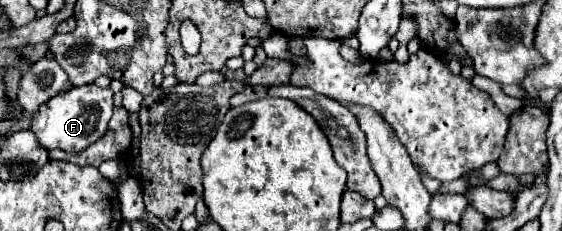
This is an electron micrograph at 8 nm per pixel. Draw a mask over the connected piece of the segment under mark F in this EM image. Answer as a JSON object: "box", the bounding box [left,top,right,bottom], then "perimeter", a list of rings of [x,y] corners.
{"box":[30,84,112,152],"perimeter":[[[96,84],[72,88],[42,104],[42,108],[38,108],[38,114],[34,114],[36,118],[32,118],[30,130],[38,136],[40,144],[46,150],[60,148],[66,152],[78,152],[106,134],[108,120],[112,118],[112,108],[110,88],[98,88]]]}

